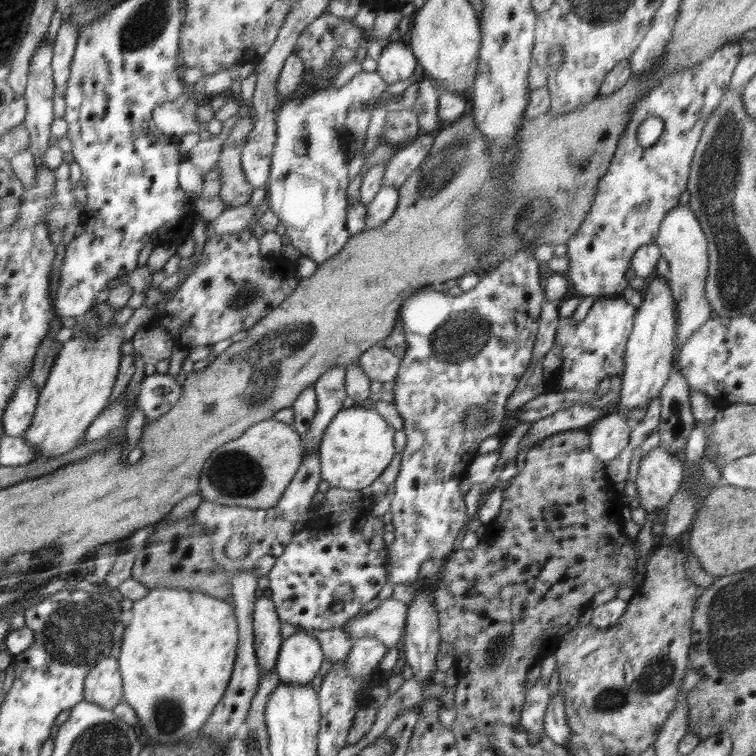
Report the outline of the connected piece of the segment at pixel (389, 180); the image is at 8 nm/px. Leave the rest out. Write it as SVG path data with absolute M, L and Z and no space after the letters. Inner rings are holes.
M421 133L412 142L402 146L391 157L382 186L392 185L400 188L406 179L422 164L422 161L428 156L432 148L436 133Z

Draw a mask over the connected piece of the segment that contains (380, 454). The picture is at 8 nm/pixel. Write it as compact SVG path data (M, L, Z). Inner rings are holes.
M357 404L343 408L324 430L318 447L322 483L358 492L372 485L390 465L395 455L395 431L373 405Z

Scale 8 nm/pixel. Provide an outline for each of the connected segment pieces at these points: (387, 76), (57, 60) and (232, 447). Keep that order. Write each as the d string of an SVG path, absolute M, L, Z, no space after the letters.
M391 39L378 58L376 72L389 85L410 78L416 66L417 61L411 48L405 46L402 41Z
M71 18L63 20L58 34L56 34L54 60L52 60L52 68L55 68L56 90L63 96L66 94L66 87L68 87L70 63L72 63L78 36L79 32L76 31L76 25L71 22Z
M274 418L263 420L210 454L200 474L199 491L205 501L229 507L276 507L303 462L303 450L301 435L292 426Z

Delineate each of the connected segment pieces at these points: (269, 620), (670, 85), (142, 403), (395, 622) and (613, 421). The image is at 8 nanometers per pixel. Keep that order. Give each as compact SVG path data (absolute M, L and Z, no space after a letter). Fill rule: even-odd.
M265 593L254 602L253 633L254 650L258 661L258 675L274 671L283 638L280 635L280 620L274 602Z
M733 41L718 48L701 66L692 66L684 72L670 72L660 78L660 82L650 88L640 100L636 100L633 106L631 120L627 123L627 128L622 132L617 144L616 152L612 157L610 166L606 174L600 177L594 203L586 213L584 221L576 232L567 240L568 249L568 269L563 273L567 277L576 292L581 296L595 296L599 298L610 298L620 296L629 286L626 281L626 270L630 268L633 255L638 248L655 242L658 236L660 223L672 207L678 206L680 195L687 190L692 158L702 129L710 119L712 112L715 112L724 92L729 88L734 69L741 58L741 46L738 41ZM651 117L662 118L663 131L658 142L642 148L638 144L638 128L640 124Z
M168 373L144 375L136 395L136 406L144 412L145 423L156 421L176 406L180 393L182 385L177 383L176 377Z
M388 598L368 614L362 614L344 626L344 633L352 639L378 638L387 649L396 648L405 634L408 608L404 602Z
M608 412L587 428L591 452L609 464L626 448L631 429L632 425L624 415Z

